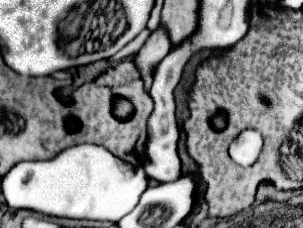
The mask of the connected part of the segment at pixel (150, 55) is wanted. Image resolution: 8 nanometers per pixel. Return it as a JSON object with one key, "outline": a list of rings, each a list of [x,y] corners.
{"outline":[[[160,27],[148,37],[148,41],[142,45],[142,49],[132,57],[132,63],[136,65],[140,79],[146,85],[146,91],[152,85],[152,73],[154,73],[156,65],[168,55],[170,47],[172,47],[172,43],[170,43],[166,31]]]}

